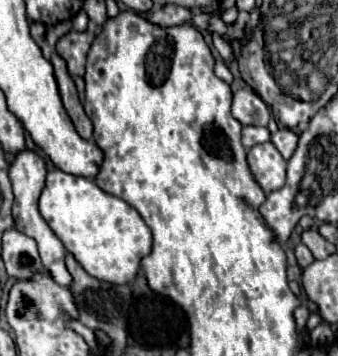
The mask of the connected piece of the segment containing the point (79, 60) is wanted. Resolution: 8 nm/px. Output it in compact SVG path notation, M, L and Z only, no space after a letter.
M70 31L62 35L56 43L56 51L60 57L66 59L70 75L84 75L84 63L86 63L86 53L90 49L90 43L94 41L94 33L84 31Z

